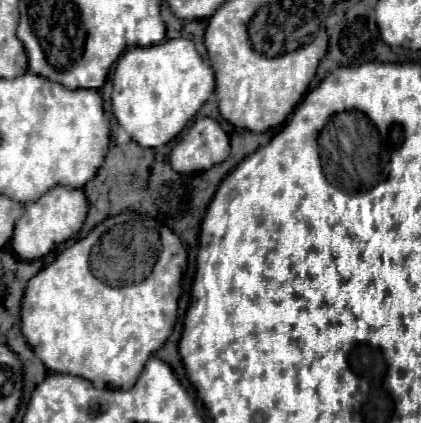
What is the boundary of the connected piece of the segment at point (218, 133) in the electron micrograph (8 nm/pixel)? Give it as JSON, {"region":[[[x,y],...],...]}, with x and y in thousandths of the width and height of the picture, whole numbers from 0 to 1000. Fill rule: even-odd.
{"region":[[[499,277],[466,281],[456,300],[437,314],[437,324],[409,348],[404,390],[418,409],[489,404],[542,371],[546,329],[537,333],[537,366],[532,333],[537,314],[518,286]]]}

